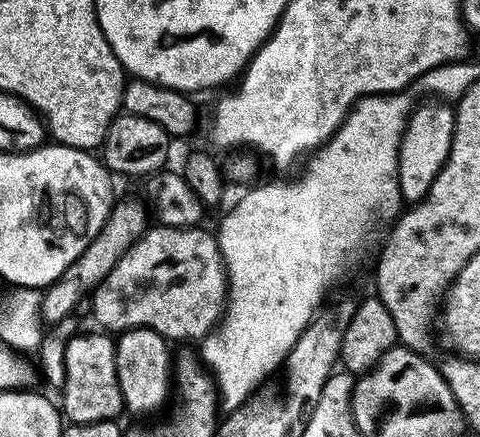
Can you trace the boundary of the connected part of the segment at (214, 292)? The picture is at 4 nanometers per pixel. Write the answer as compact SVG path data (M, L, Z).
M156 225L155 230L148 229L135 243L121 256L121 260L109 272L109 276L103 283L96 286L90 295L91 310L95 313L95 318L100 322L102 329L107 332L122 332L125 330L156 330L162 338L179 342L187 342L190 338L202 340L212 333L220 325L221 319L225 314L225 303L229 298L229 277L227 267L223 261L223 253L219 251L219 243L214 233L206 234L203 228L193 226L160 226Z

